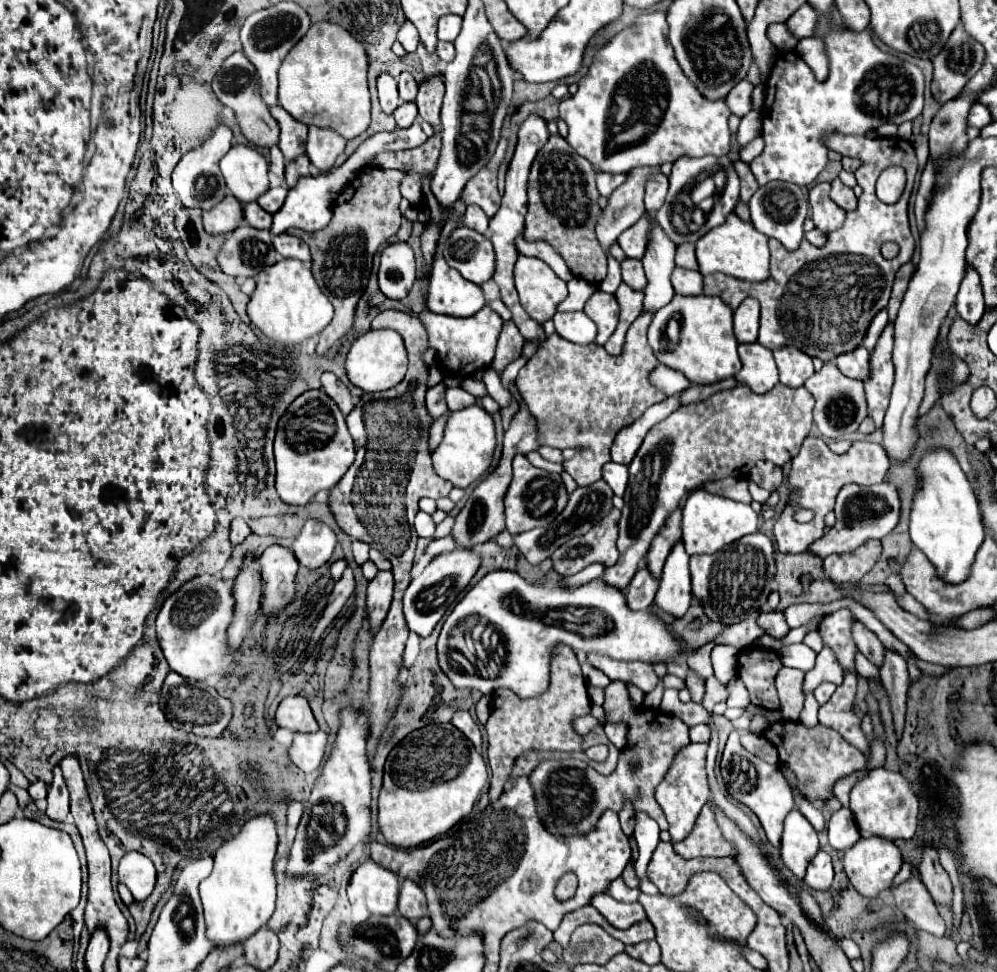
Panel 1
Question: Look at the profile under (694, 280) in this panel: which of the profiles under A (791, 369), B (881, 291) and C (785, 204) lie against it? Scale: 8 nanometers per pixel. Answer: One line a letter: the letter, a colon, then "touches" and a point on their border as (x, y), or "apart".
A: apart
B: touches (702, 283)
C: apart

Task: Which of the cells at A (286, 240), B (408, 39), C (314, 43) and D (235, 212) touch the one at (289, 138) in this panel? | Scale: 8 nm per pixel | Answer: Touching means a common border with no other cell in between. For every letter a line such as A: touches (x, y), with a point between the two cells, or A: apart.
A: apart
B: apart
C: touches (291, 115)
D: apart

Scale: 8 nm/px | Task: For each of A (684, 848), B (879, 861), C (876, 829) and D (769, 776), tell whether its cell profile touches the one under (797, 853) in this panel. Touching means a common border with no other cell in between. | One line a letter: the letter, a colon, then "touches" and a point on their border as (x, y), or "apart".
A: apart
B: apart
C: apart
D: touches (782, 827)

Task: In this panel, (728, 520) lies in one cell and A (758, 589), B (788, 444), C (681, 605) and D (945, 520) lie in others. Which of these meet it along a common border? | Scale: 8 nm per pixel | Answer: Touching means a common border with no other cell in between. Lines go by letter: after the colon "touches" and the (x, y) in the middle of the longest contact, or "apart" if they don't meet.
A: touches (723, 546)
B: touches (690, 493)
C: touches (684, 548)
D: apart

